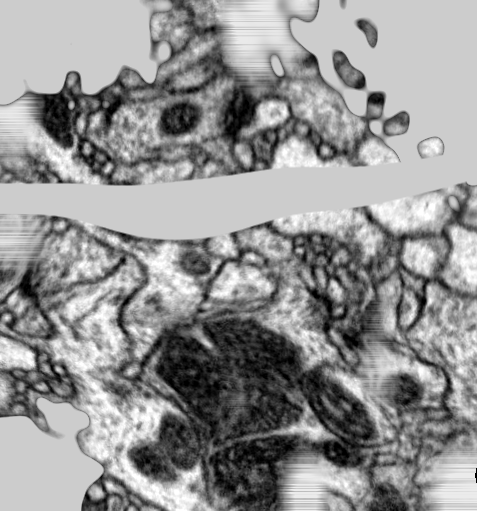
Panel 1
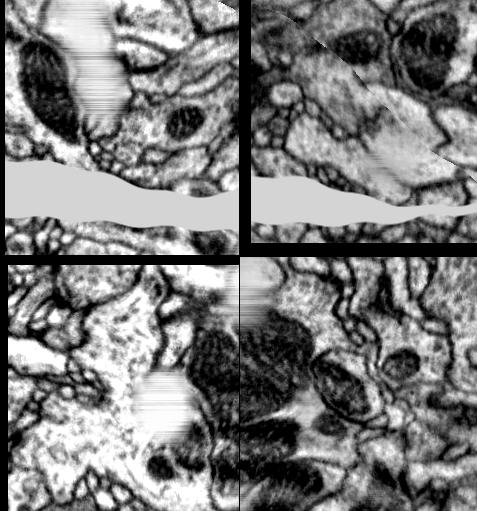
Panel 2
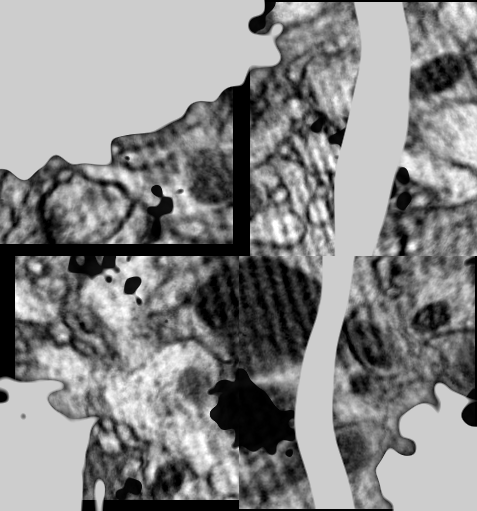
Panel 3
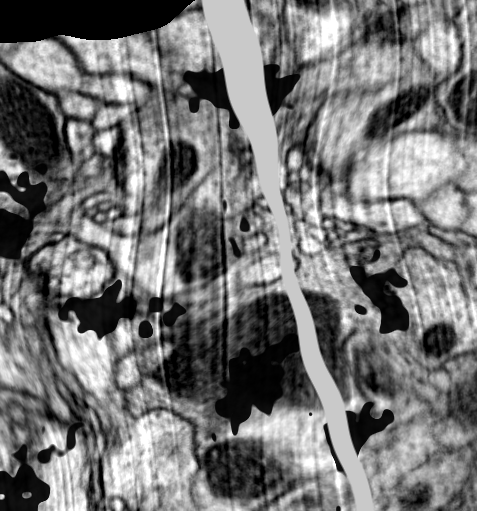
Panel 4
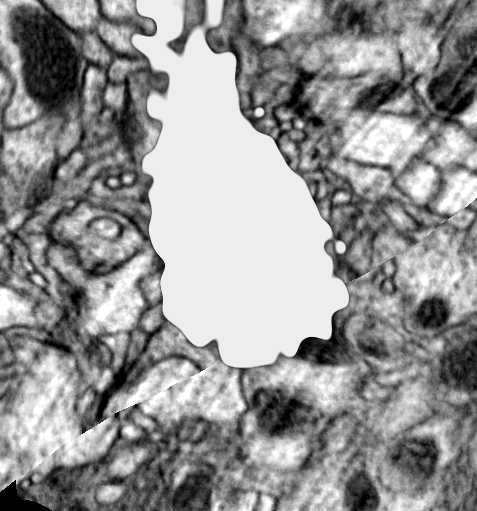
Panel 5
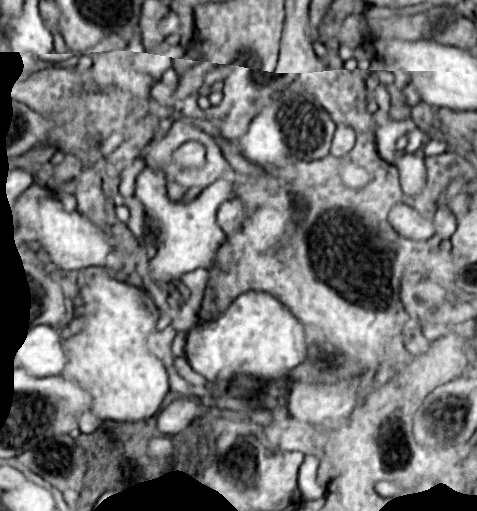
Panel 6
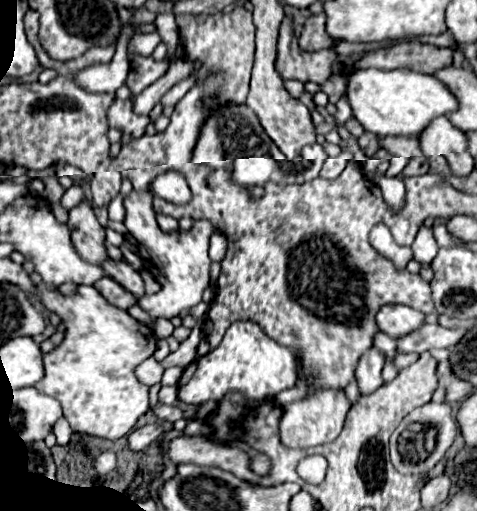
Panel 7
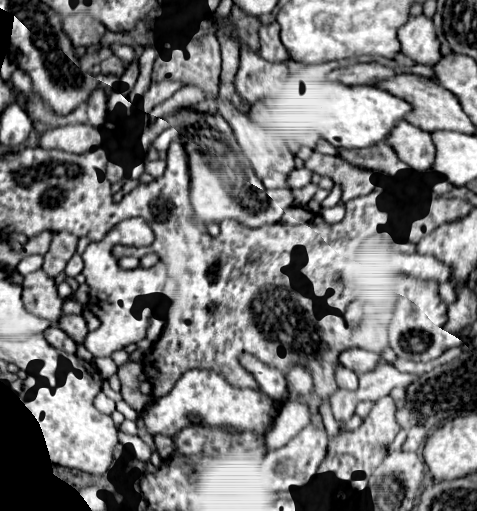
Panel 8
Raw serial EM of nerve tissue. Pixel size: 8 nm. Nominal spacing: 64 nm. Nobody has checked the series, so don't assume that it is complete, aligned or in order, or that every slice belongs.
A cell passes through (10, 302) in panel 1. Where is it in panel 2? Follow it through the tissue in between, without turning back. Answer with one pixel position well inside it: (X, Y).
(57, 316)

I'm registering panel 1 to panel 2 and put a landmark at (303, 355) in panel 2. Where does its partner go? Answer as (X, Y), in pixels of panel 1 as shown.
(295, 372)

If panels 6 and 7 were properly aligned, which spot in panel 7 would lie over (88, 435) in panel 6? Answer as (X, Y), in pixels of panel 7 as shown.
(65, 447)

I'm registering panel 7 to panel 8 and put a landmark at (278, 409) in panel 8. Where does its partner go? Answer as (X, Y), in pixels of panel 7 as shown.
(300, 361)

